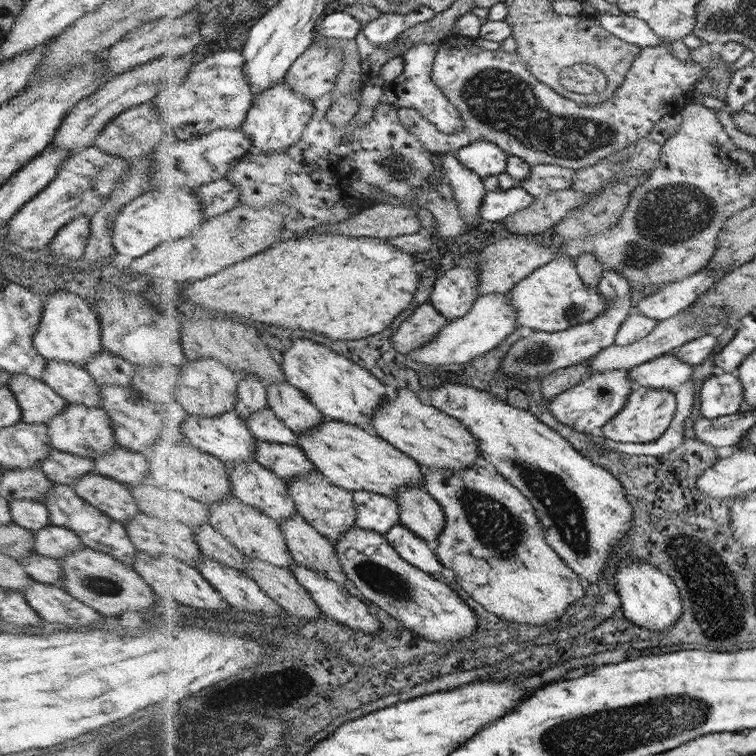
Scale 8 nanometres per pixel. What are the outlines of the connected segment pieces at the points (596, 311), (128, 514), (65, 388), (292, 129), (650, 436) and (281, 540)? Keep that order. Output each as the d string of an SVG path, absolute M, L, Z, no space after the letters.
M556 256L548 264L536 269L530 276L523 278L509 292L510 305L516 311L517 322L535 331L553 333L591 321L605 311L606 299L597 287L587 286L579 277L575 260L570 257Z
M98 472L85 474L74 490L84 501L123 525L140 512L129 486Z
M47 359L42 380L67 402L102 408L99 385L82 366Z
M288 80L268 89L262 97L255 99L254 104L242 127L249 132L249 137L253 140L253 154L260 155L274 155L299 144L317 111L314 101L296 93L288 85Z
M640 387L634 390L627 398L627 404L623 406L615 417L612 417L598 432L610 440L616 442L654 442L660 438L668 428L676 412L675 391L648 390Z
M232 497L228 501L218 501L210 506L212 513L210 513L209 523L222 535L235 542L236 546L240 547L246 555L266 560L282 569L291 570L290 567L296 565L297 560L291 553L291 548L282 530L282 523L279 520L264 514L260 509L244 503L237 497Z

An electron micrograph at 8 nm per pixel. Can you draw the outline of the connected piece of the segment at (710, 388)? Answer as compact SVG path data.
M731 373L712 375L700 388L700 413L707 419L746 411L749 404L743 397L743 385L739 377Z

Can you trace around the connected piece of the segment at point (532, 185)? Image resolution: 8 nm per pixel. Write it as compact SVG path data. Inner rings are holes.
M540 164L532 166L529 177L521 180L518 185L537 198L550 191L571 188L574 177L575 172L571 169L552 164Z

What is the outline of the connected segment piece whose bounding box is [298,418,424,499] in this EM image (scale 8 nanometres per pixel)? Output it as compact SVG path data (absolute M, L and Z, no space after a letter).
M327 419L311 434L298 432L298 444L317 464L318 470L338 486L350 491L367 490L396 498L401 488L424 486L424 468L388 439L364 427Z

